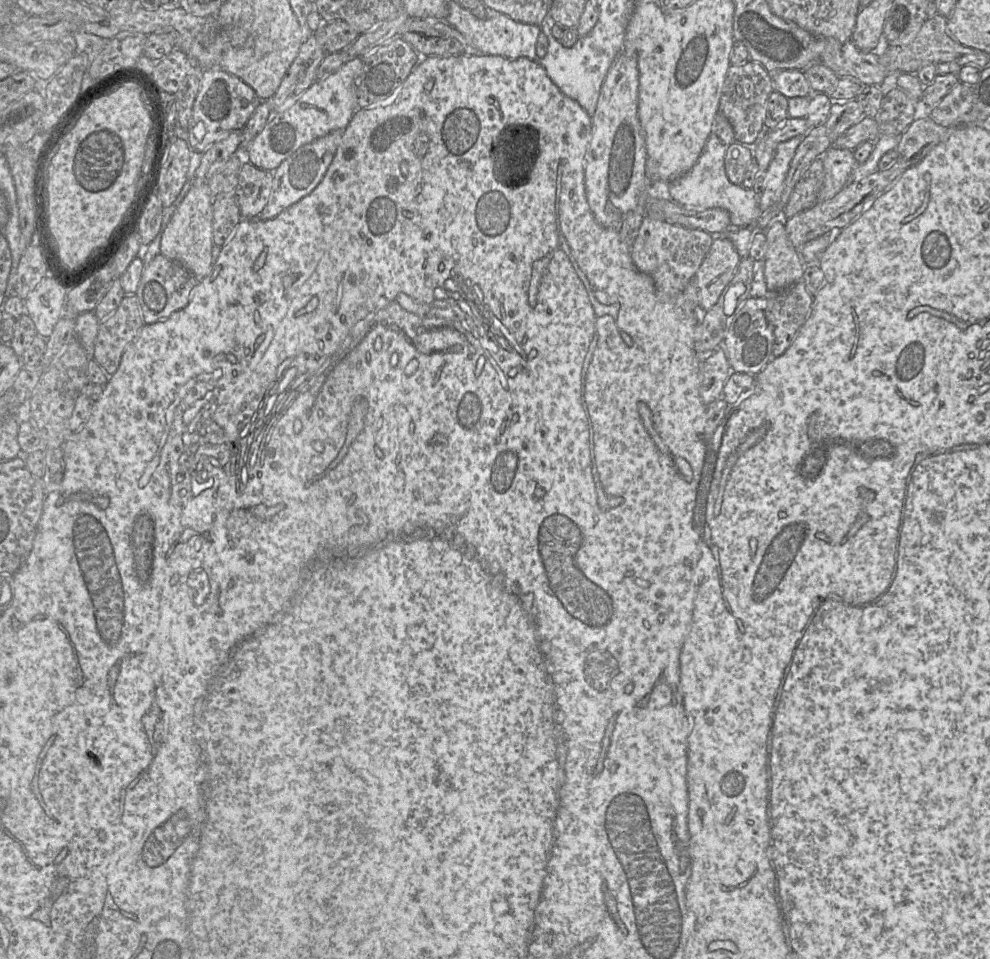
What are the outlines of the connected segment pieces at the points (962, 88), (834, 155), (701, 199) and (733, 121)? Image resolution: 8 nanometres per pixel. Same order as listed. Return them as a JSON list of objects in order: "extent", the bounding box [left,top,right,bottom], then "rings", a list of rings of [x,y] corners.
[{"extent":[929,83,973,127],"rings":[[[957,83],[929,112],[929,117],[943,127],[963,126],[961,116],[973,106],[973,86]]]},{"extent":[817,148,856,202],"rings":[[[829,148],[822,155],[824,181],[817,202],[823,202],[837,195],[849,182],[856,167],[853,150]]]},{"extent":[665,132,762,228],"rings":[[[712,132],[705,148],[695,165],[686,174],[665,184],[670,198],[687,209],[704,211],[711,208],[722,208],[729,213],[730,227],[742,228],[756,225],[762,211],[760,196],[752,188],[731,183],[726,175],[725,154],[727,147],[719,137]]]},{"extent":[718,60,774,147],"rings":[[[749,60],[745,64],[729,67],[718,112],[729,120],[736,142],[752,147],[759,139],[765,129],[767,101],[772,91],[774,91],[772,75],[761,64]]]}]

